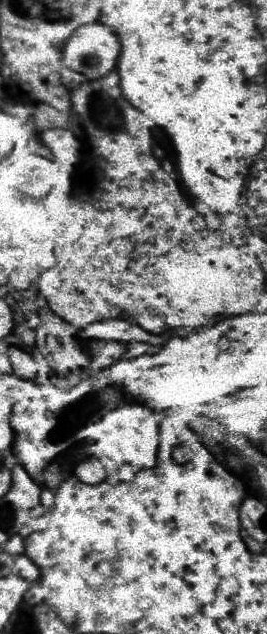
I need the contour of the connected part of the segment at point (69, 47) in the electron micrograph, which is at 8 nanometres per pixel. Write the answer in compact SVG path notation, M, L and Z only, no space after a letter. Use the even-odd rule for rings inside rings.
M85 24L79 26L63 44L63 64L87 80L103 78L109 70L113 70L119 44L111 28L103 24Z

